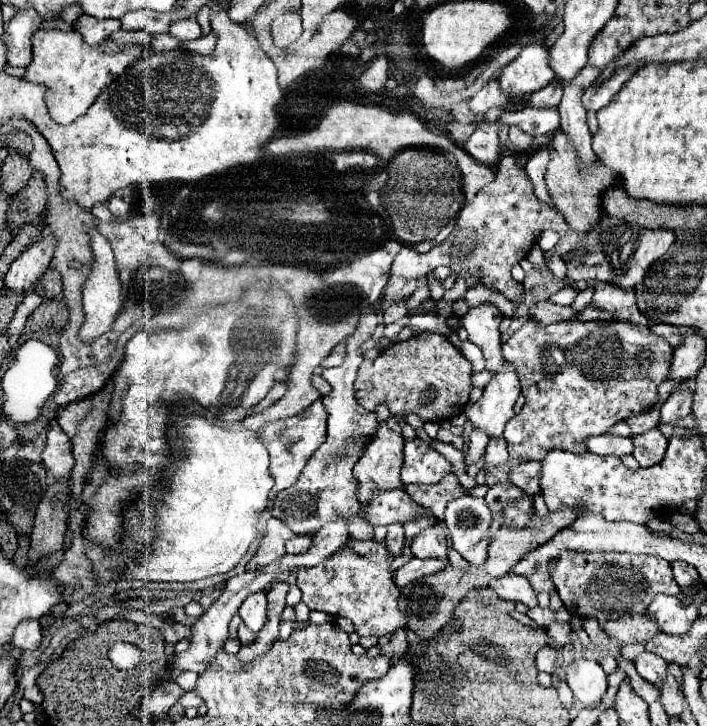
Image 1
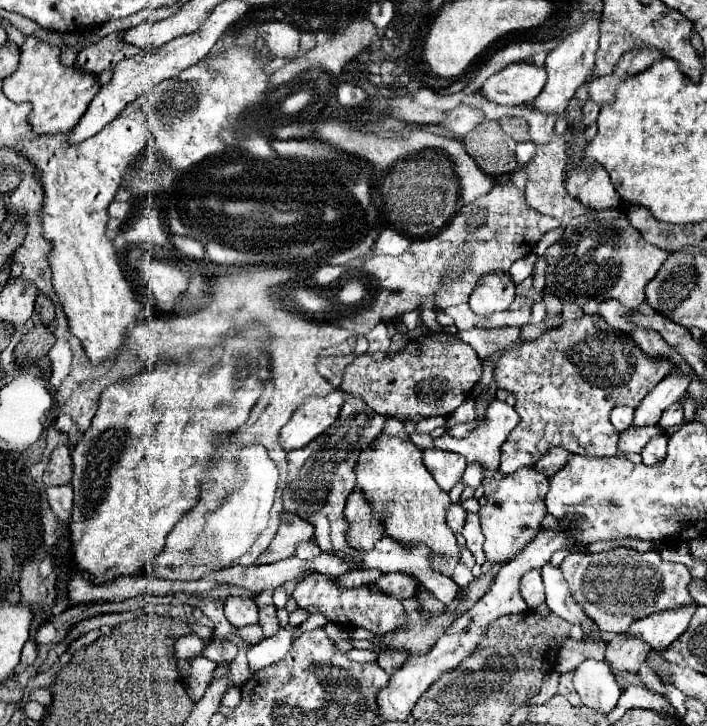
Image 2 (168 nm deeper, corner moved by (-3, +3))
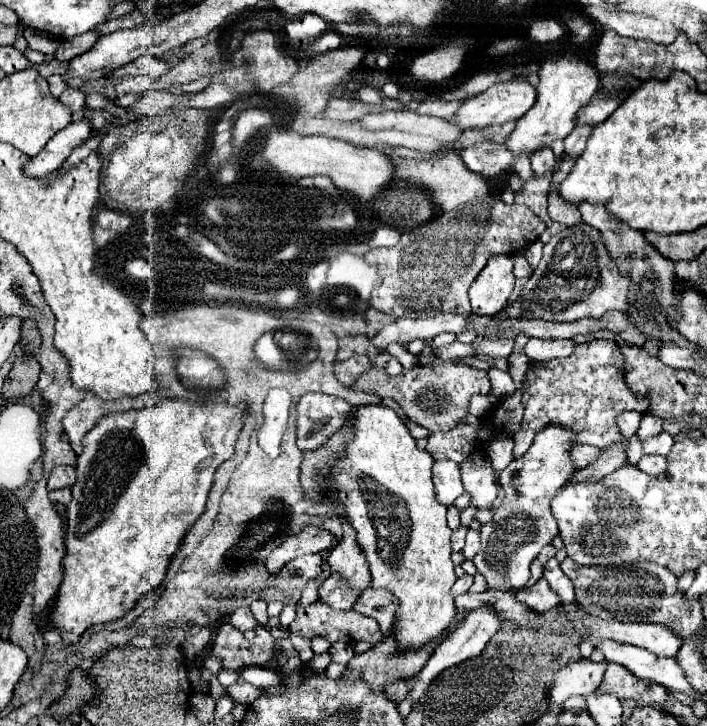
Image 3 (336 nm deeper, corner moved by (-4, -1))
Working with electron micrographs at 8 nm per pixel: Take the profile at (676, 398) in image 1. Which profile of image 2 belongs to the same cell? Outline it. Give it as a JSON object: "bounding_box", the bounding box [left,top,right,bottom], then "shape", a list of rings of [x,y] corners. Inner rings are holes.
{"bounding_box":[658,402,684,428],"shape":[[[674,402],[674,404],[662,414],[662,418],[658,420],[658,426],[662,426],[662,428],[672,428],[672,426],[680,426],[682,422],[684,422],[682,404],[680,404],[680,402]]]}

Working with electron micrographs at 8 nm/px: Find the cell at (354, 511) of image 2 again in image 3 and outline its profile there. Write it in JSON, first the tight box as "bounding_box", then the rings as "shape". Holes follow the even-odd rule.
{"bounding_box":[327,520,371,590],"shape":[[[343,520],[343,538],[333,548],[327,562],[329,562],[331,570],[339,572],[349,582],[349,586],[353,586],[357,590],[365,590],[369,586],[369,582],[371,582],[369,564],[367,564],[365,552],[361,550],[361,546],[357,542],[355,528],[351,528],[351,524],[347,520]]]}

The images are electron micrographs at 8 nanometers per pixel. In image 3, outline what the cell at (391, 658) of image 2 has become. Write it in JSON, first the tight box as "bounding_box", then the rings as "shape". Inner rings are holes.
{"bounding_box":[385,680,407,702],"shape":[[[395,680],[395,682],[389,682],[385,686],[385,694],[393,700],[393,702],[401,702],[405,696],[407,696],[407,682],[405,680]]]}

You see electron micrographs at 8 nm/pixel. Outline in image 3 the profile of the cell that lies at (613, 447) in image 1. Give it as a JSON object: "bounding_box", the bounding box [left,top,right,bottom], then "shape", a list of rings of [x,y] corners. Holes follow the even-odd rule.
{"bounding_box":[643,432,673,456],"shape":[[[661,432],[657,436],[651,436],[647,440],[643,440],[643,454],[661,454],[667,456],[671,446],[673,446],[673,436],[667,432]]]}

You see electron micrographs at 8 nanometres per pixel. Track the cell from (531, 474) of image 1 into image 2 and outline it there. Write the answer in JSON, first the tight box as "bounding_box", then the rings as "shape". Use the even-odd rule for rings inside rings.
{"bounding_box":[536,448,572,476],"shape":[[[552,448],[546,456],[542,456],[538,462],[536,462],[536,468],[544,470],[548,476],[552,476],[554,472],[562,470],[564,464],[570,460],[572,452],[566,450],[566,448]]]}

